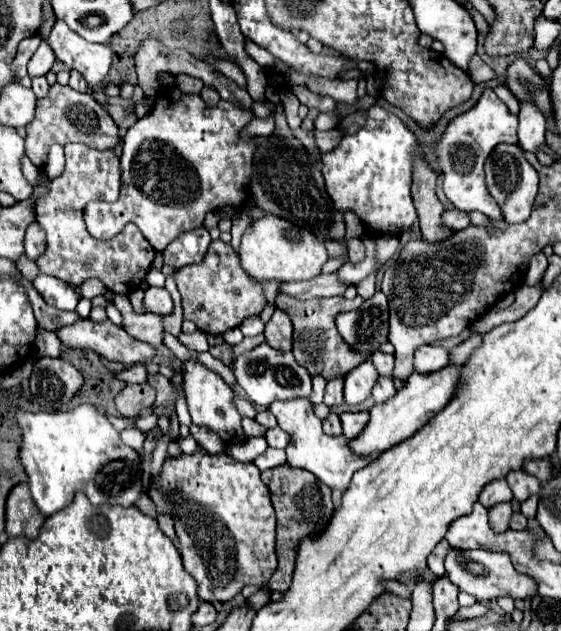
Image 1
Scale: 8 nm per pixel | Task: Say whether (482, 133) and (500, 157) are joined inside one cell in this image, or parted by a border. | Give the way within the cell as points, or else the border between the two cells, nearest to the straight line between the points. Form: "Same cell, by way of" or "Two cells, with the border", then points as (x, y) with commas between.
Two cells, with the border (504, 220), (500, 204), (497, 204), (497, 201), (491, 196), (487, 188), (484, 163), (495, 146), (502, 143), (517, 145)

